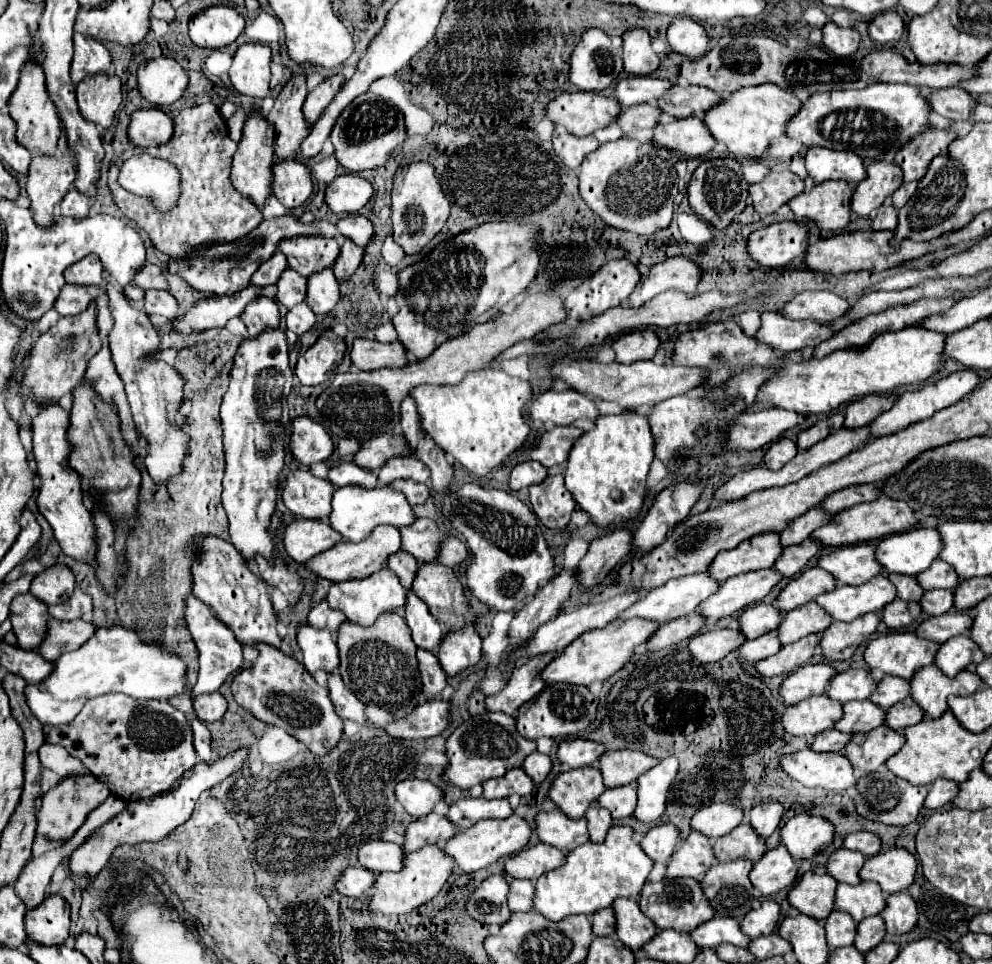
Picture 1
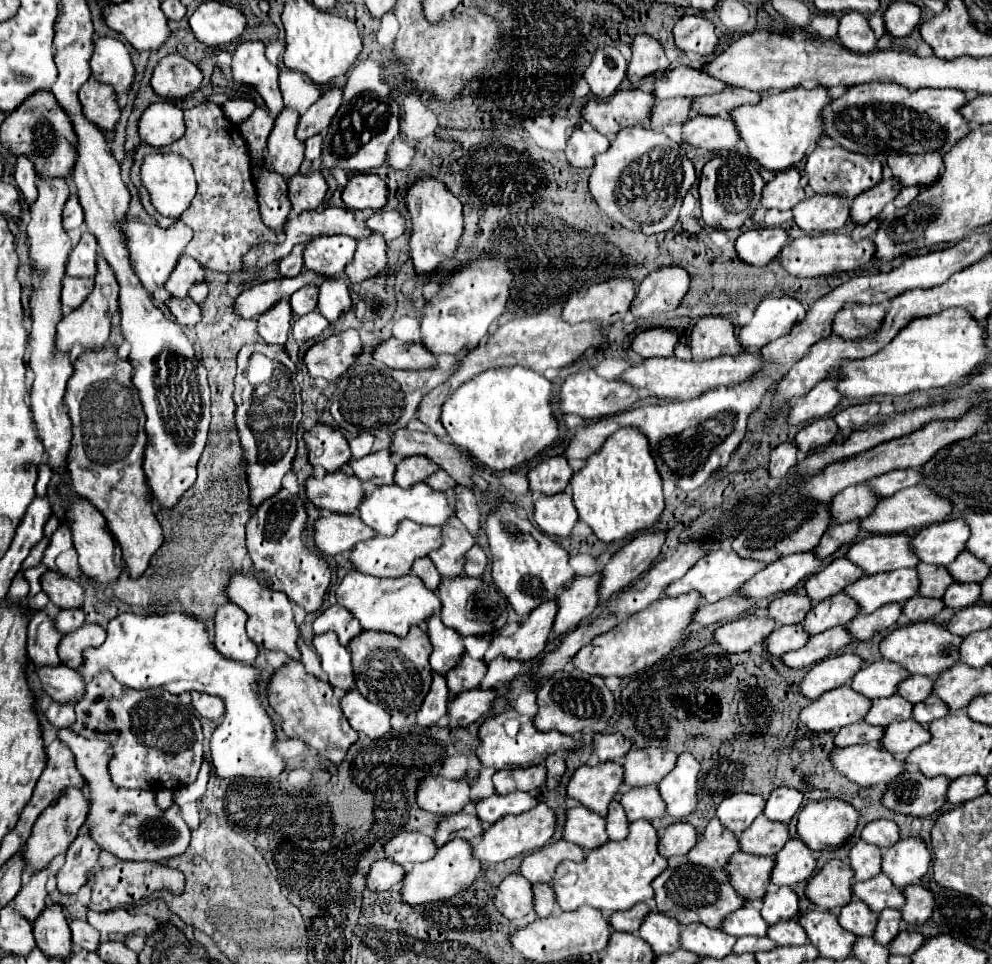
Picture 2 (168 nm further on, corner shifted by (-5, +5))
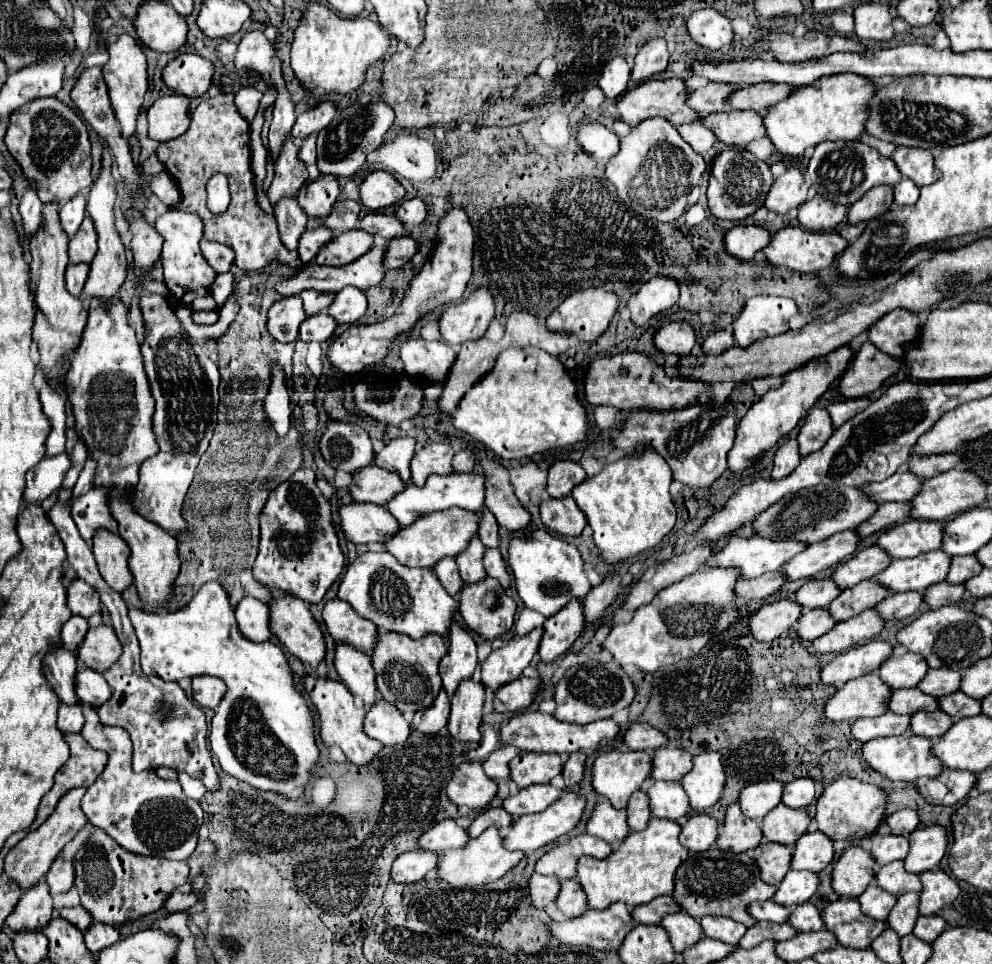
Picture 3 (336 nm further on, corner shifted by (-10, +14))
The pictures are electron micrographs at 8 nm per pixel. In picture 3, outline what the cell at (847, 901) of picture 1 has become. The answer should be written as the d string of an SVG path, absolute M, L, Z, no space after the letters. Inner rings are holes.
M902 859L880 867L878 873L876 873L876 883L882 889L886 889L892 895L896 895L896 897L906 893L906 891L920 891L922 889L920 877L916 873L908 873L904 869L904 861Z

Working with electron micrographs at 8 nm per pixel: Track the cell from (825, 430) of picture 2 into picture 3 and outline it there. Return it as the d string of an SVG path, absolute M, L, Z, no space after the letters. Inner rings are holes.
M812 409L806 417L806 423L802 425L798 433L798 453L800 457L806 457L818 449L824 447L828 437L832 435L832 421L828 417L826 409Z

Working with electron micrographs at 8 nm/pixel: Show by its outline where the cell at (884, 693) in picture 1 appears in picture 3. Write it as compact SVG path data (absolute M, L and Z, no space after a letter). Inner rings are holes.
M930 669L928 671L928 677L924 677L924 681L920 681L920 689L928 695L934 695L934 697L944 697L948 693L956 693L960 689L960 681L962 681L962 675L954 669Z

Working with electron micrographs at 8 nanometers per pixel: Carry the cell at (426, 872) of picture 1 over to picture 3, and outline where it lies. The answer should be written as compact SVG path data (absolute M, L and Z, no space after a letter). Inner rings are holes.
M486 829L486 833L472 839L464 849L452 849L452 851L442 853L438 875L442 881L454 887L476 887L476 885L486 885L490 881L504 877L522 859L524 859L522 851L508 851L504 847L504 837L498 833L498 829Z

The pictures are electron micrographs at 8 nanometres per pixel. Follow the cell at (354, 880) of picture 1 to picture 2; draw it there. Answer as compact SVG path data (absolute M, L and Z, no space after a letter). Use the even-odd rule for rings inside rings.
M377 860L373 862L369 874L367 874L367 890L379 892L379 890L389 890L403 878L403 868L397 866L391 860Z

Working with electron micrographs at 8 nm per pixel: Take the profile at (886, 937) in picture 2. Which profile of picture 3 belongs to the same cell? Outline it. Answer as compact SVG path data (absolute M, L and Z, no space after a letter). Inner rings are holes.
M904 893L898 897L898 903L894 905L892 913L888 915L890 929L894 929L900 937L912 933L916 919L920 915L918 903L920 903L920 893Z

